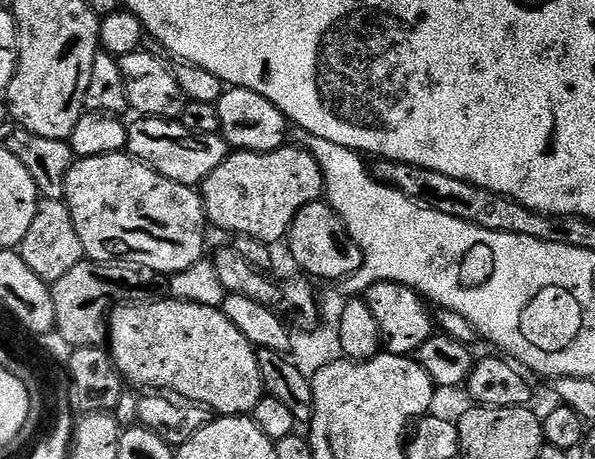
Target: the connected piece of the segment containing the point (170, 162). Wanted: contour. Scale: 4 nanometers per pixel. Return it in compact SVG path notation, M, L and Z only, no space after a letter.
M137 116L135 120L136 122L131 122L128 125L127 152L139 161L143 161L145 165L156 169L166 179L170 179L174 183L182 183L193 187L199 186L210 175L210 171L214 171L214 167L218 167L228 158L230 146L224 142L224 138L220 136L219 132L209 133L205 139L203 136L188 130L180 119L167 121L161 117Z

